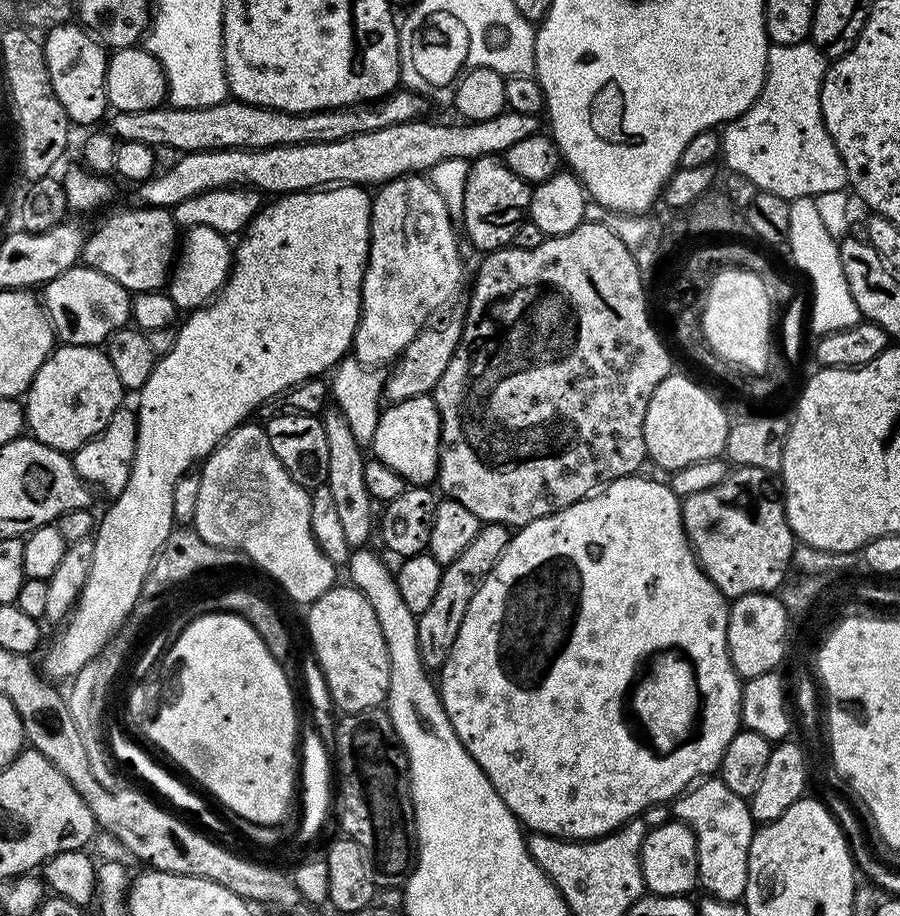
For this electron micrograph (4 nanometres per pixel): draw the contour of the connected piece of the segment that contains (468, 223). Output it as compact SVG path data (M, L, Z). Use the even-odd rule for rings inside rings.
M479 156L469 163L462 232L468 235L469 242L480 254L497 252L513 243L519 227L529 219L532 190L533 185L518 178L518 174L505 166L500 156Z

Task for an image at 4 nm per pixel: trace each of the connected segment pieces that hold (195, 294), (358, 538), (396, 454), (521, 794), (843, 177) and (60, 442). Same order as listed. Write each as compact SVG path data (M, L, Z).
M210 226L190 228L183 233L182 243L179 245L178 255L175 257L174 267L166 285L168 297L174 301L177 309L203 308L224 287L234 259L233 249L230 244L228 248L224 240L227 240L225 233L210 230Z
M336 410L325 411L322 419L326 430L326 443L330 445L330 470L326 487L330 490L330 498L334 498L334 507L338 519L342 521L342 531L346 537L349 549L363 548L374 536L374 501L366 490L366 480L362 478L362 470L366 459L365 449L356 441L350 426L346 426L346 418Z
M423 395L389 403L378 418L370 452L409 485L431 485L440 470L440 412L436 409L435 399Z
M644 474L623 476L614 482L605 484L602 490L587 496L586 499L574 502L574 506L566 506L546 518L538 518L534 522L524 525L513 535L506 550L498 558L494 570L490 570L490 574L482 581L474 598L470 598L466 618L462 618L462 630L458 630L458 638L454 638L454 646L450 650L443 668L438 672L440 701L443 702L446 714L450 718L450 726L454 726L454 734L458 734L462 746L466 746L466 750L472 755L474 762L478 762L478 766L486 774L486 778L490 778L490 782L496 793L502 798L502 802L506 802L508 809L516 815L516 819L525 829L532 828L528 830L533 833L541 832L547 836L559 836L562 840L597 840L600 836L608 836L611 832L615 832L628 821L637 819L648 807L655 804L668 804L697 782L711 777L720 767L722 754L726 754L726 746L730 746L730 738L734 738L734 734L741 731L740 690L742 677L734 670L728 653L726 630L728 629L729 607L729 601L718 590L718 586L714 586L714 582L710 582L710 578L704 573L702 566L696 560L696 555L692 552L692 544L688 541L688 535L682 522L681 497L676 496L674 490L665 481L663 484L660 480L647 480Z
M805 42L795 44L794 46L782 46L781 44L772 44L768 49L768 70L764 73L764 85L758 94L756 101L749 106L745 112L740 115L737 120L730 120L722 128L722 160L728 163L726 166L728 172L737 172L750 178L750 182L754 182L754 186L762 192L770 194L778 194L784 200L789 202L796 200L799 196L816 197L827 191L845 191L848 184L848 175L846 174L846 166L842 162L842 158L838 154L838 150L834 146L834 142L830 138L830 134L824 125L822 118L822 106L820 105L820 91L822 90L822 82L824 81L824 73L826 71L826 57L815 44Z
M60 344L42 362L28 387L24 404L27 431L31 439L71 454L108 425L125 403L124 396L126 389L110 366L107 351L96 346Z

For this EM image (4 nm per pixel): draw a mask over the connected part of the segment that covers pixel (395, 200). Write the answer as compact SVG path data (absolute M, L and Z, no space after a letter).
M420 174L399 176L379 185L375 192L371 197L372 239L368 242L368 265L362 282L360 321L351 347L355 359L369 366L395 361L416 335L426 328L427 320L455 298L464 280L464 260L460 257L460 244L456 241L458 228L446 210L446 202L442 202L438 190L434 190L431 179Z

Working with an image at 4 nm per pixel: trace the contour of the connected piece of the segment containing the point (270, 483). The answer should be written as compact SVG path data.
M245 422L234 429L203 461L198 472L200 485L194 527L202 538L206 538L206 542L244 553L262 571L269 572L284 587L290 599L308 606L334 587L338 568L330 558L326 558L326 554L322 554L314 538L314 530L310 526L312 497L309 489L298 486L298 482L286 474L286 466L282 466L274 450L270 450L267 431L252 423Z

